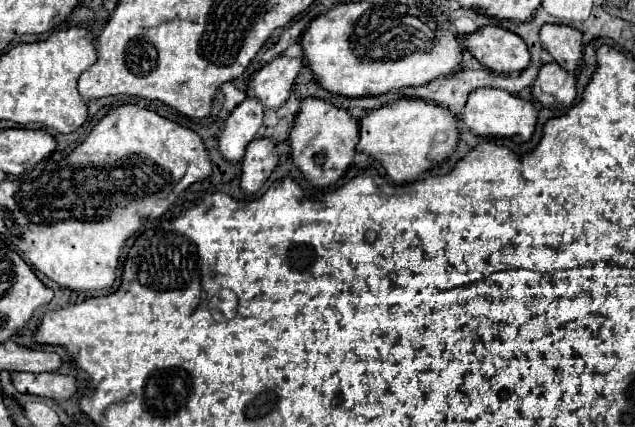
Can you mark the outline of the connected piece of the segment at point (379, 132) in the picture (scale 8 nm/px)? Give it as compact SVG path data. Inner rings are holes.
M396 100L394 106L382 106L378 110L368 112L360 120L360 142L358 142L358 152L366 152L368 156L380 160L388 172L388 176L394 182L412 182L420 174L440 166L444 160L450 158L450 154L456 150L460 140L460 130L458 130L458 118L448 110L440 108L432 102L426 100Z

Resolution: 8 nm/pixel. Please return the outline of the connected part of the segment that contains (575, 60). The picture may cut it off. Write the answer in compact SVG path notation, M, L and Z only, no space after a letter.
M546 24L546 28L540 30L540 40L544 50L550 52L564 70L578 72L584 66L584 42L580 30L560 24Z

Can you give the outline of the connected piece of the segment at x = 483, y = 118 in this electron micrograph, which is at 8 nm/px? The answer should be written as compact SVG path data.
M478 88L470 94L466 102L466 112L460 116L460 122L470 126L472 134L478 136L498 136L498 138L510 138L518 144L528 142L534 134L536 120L538 120L538 108L520 96L514 96L510 92L492 90L492 88Z

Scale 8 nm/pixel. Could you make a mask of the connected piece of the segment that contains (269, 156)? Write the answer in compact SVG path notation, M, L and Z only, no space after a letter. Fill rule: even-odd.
M272 138L252 140L242 160L242 180L240 180L242 190L248 194L258 192L274 172L276 164L278 164L276 142Z

